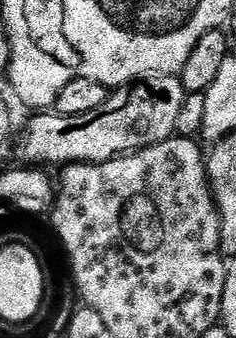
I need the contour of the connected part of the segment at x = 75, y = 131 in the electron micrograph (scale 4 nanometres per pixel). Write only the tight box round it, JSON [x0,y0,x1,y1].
[18,75,186,165]

